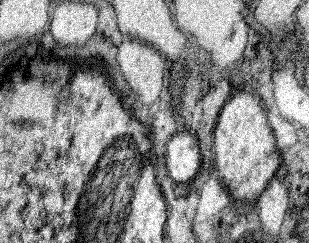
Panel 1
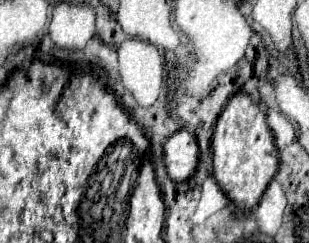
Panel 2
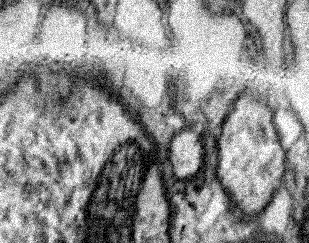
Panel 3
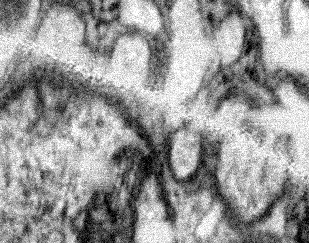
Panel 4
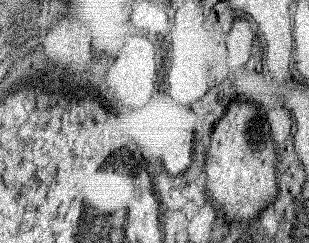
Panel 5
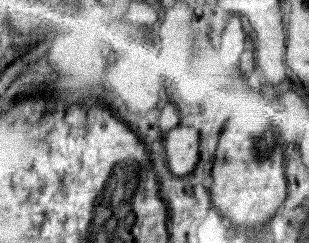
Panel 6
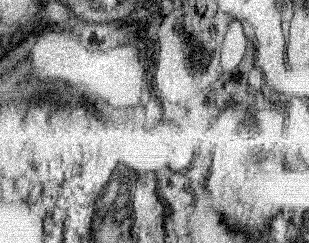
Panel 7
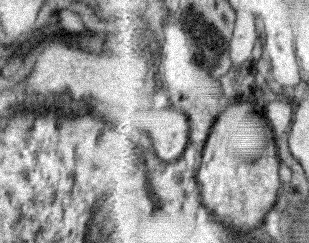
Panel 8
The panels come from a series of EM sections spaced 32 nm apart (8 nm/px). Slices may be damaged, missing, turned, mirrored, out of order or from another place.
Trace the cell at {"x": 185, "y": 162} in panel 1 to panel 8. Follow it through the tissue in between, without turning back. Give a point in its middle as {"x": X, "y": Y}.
{"x": 169, "y": 130}

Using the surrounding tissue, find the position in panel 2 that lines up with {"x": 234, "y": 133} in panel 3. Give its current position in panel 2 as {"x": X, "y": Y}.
{"x": 227, "y": 133}

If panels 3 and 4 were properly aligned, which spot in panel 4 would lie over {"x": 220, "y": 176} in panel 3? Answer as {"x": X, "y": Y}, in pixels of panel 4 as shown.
{"x": 220, "y": 179}

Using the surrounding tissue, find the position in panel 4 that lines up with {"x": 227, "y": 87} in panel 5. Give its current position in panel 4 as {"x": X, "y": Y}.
{"x": 220, "y": 84}

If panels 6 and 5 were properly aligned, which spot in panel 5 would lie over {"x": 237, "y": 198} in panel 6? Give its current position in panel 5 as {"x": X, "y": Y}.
{"x": 229, "y": 195}

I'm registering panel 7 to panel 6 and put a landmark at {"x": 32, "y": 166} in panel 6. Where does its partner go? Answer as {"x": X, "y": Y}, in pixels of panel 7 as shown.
{"x": 32, "y": 161}

